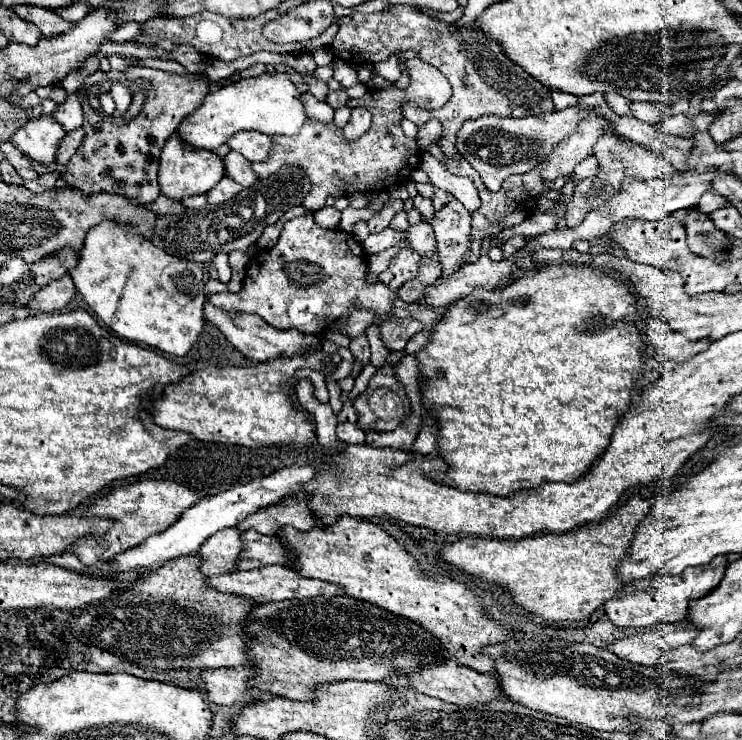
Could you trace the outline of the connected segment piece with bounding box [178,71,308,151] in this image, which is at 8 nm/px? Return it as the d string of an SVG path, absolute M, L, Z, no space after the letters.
M262 73L260 77L240 79L238 83L228 83L220 91L208 95L204 103L180 123L178 135L190 145L214 151L226 143L238 131L260 131L266 135L296 135L300 125L308 119L302 93L290 81L288 73Z

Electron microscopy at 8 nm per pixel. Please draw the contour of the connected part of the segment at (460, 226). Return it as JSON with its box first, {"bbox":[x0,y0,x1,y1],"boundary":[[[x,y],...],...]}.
{"bbox":[432,201,472,279],"boundary":[[[452,201],[434,215],[432,227],[438,239],[438,257],[442,265],[440,279],[444,279],[468,263],[464,257],[470,249],[472,217],[460,201]]]}

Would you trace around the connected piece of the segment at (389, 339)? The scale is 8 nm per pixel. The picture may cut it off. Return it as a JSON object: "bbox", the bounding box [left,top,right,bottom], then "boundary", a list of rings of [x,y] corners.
{"bbox":[380,319,424,351],"boundary":[[[396,319],[386,321],[380,329],[382,339],[390,351],[402,351],[412,335],[422,331],[424,325],[418,319]]]}

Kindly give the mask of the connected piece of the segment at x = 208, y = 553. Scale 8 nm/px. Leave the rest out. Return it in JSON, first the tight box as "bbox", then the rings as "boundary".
{"bbox":[198,527,244,577],"boundary":[[[236,527],[234,529],[222,529],[220,533],[212,535],[200,547],[198,555],[204,559],[204,565],[200,567],[200,571],[208,577],[236,571],[238,559],[242,557],[242,549],[244,549],[242,531]]]}

